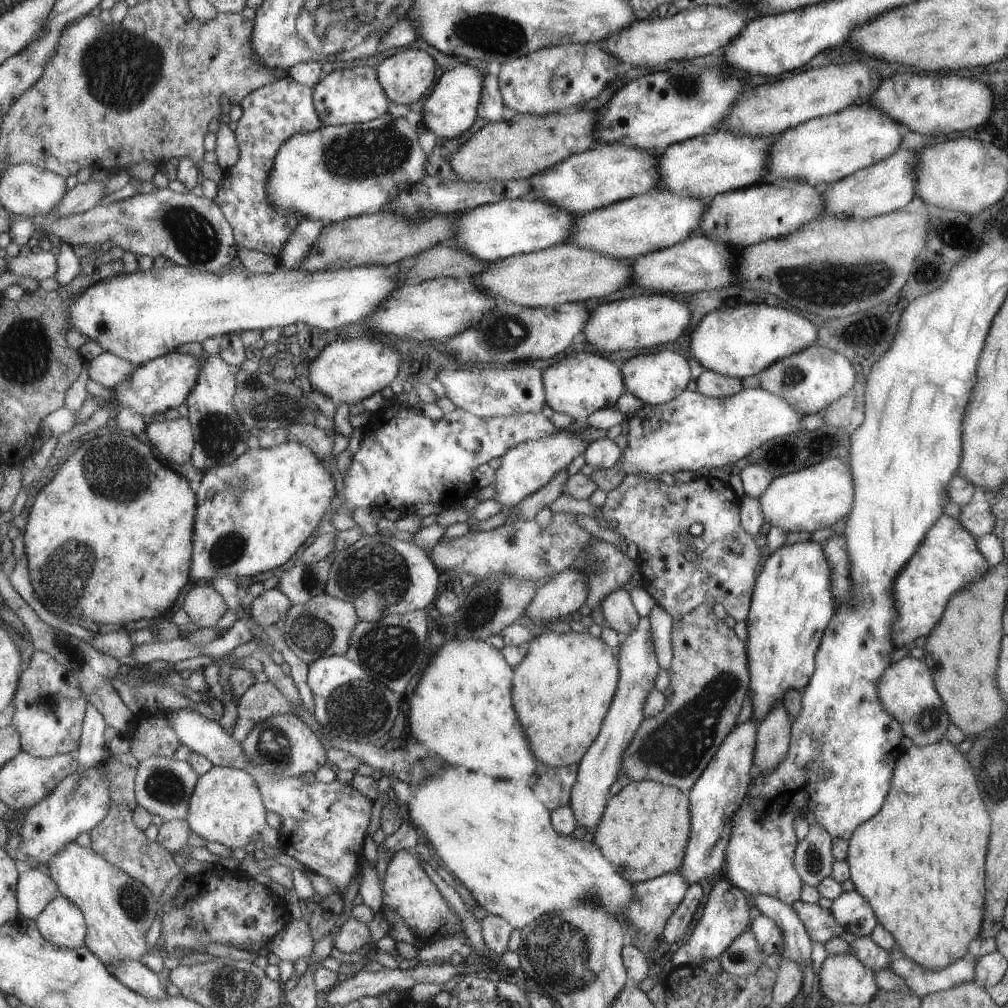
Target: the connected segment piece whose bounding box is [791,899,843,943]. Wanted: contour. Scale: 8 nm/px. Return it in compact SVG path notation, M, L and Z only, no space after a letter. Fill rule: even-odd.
M797 899L791 906L803 923L807 936L812 942L824 943L830 938L837 937L843 932L829 909L820 908L817 903L809 904Z

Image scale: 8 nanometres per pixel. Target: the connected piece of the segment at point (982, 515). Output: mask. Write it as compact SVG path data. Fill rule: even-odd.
M977 496L965 506L960 507L957 520L976 538L982 534L991 533L994 516L986 497Z

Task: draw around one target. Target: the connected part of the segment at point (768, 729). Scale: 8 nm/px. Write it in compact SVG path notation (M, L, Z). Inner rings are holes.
M782 704L772 708L757 724L753 774L770 773L778 768L788 753L790 723Z

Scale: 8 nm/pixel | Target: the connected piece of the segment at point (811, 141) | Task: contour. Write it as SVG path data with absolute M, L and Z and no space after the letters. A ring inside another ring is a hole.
M867 103L845 107L842 111L806 120L775 135L769 152L771 168L767 168L759 183L783 179L801 181L816 188L837 183L852 172L886 159L901 146L904 135L905 129L899 122Z

